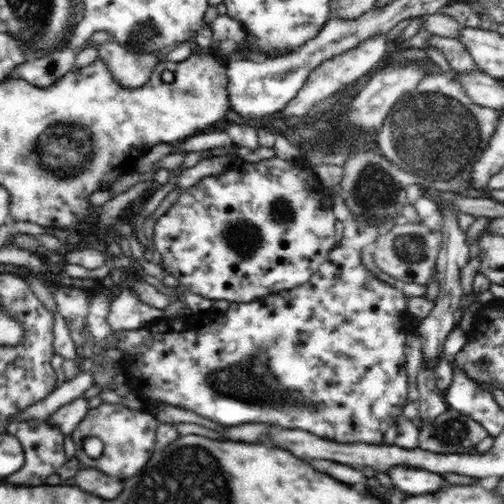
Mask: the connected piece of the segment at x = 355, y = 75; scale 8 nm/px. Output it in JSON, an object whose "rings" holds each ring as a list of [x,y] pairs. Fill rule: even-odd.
{"rings":[[[377,34],[368,38],[344,52],[344,54],[338,54],[330,60],[324,61],[319,64],[305,79],[303,87],[297,92],[296,98],[293,98],[281,111],[284,118],[292,118],[293,116],[302,117],[309,110],[312,110],[316,104],[326,100],[328,96],[332,96],[336,93],[342,92],[347,86],[363,81],[365,76],[368,76],[369,70],[372,70],[374,66],[384,57],[386,49],[386,39],[384,34]]]}

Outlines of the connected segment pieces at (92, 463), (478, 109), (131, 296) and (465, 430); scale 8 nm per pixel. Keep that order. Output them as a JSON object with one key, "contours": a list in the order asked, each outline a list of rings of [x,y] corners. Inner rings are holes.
{"contours":[[[[101,403],[98,407],[91,408],[70,434],[75,444],[79,471],[97,469],[118,480],[134,476],[146,466],[151,454],[156,450],[155,434],[159,423],[156,416],[147,410],[129,409],[122,404]],[[89,436],[96,436],[104,443],[103,452],[97,458],[88,457],[82,446],[83,440]]],[[[448,64],[442,66],[442,74],[438,78],[430,76],[426,86],[416,86],[414,90],[403,94],[392,107],[386,118],[384,130],[377,139],[378,150],[400,169],[412,173],[422,182],[434,180],[450,180],[458,174],[471,172],[477,158],[484,152],[492,139],[501,113],[493,108],[478,106],[464,91],[455,70]]],[[[126,289],[111,300],[106,321],[111,330],[137,330],[162,316],[163,310],[144,304],[133,290]]],[[[446,409],[434,420],[422,420],[418,447],[438,454],[464,453],[488,435],[482,425],[469,416]]]]}

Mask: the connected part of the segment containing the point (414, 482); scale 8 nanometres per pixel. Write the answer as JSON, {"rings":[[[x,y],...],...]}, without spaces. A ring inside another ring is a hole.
{"rings":[[[406,466],[392,468],[388,476],[402,492],[408,492],[412,496],[430,494],[451,485],[443,475],[432,474],[428,470],[418,470],[418,468],[406,468]]]}

